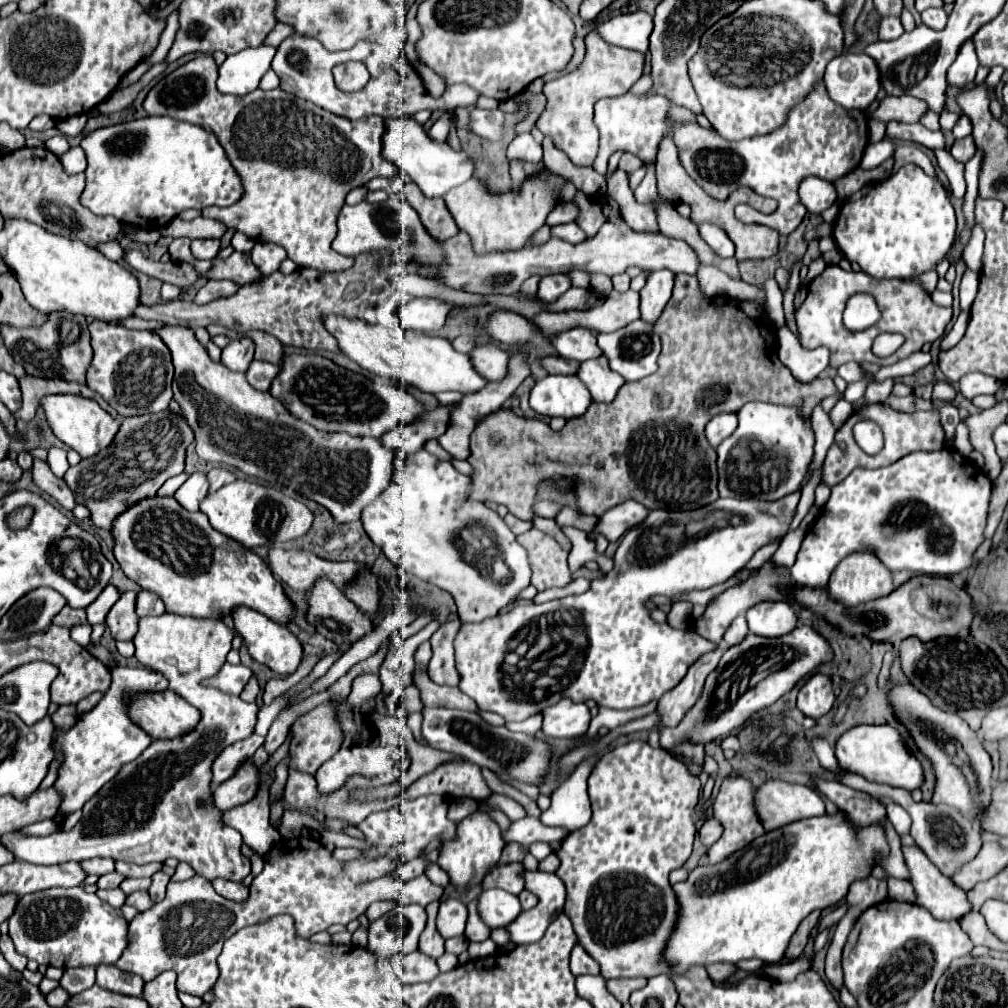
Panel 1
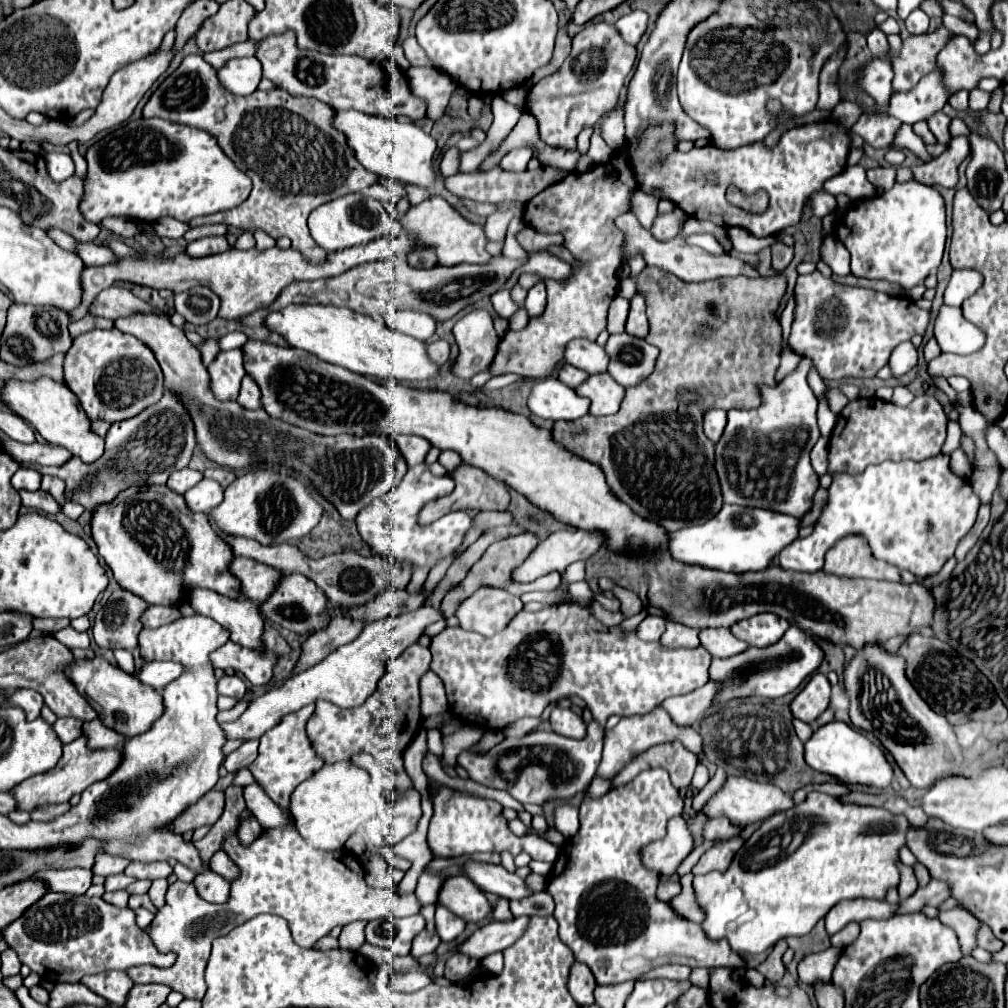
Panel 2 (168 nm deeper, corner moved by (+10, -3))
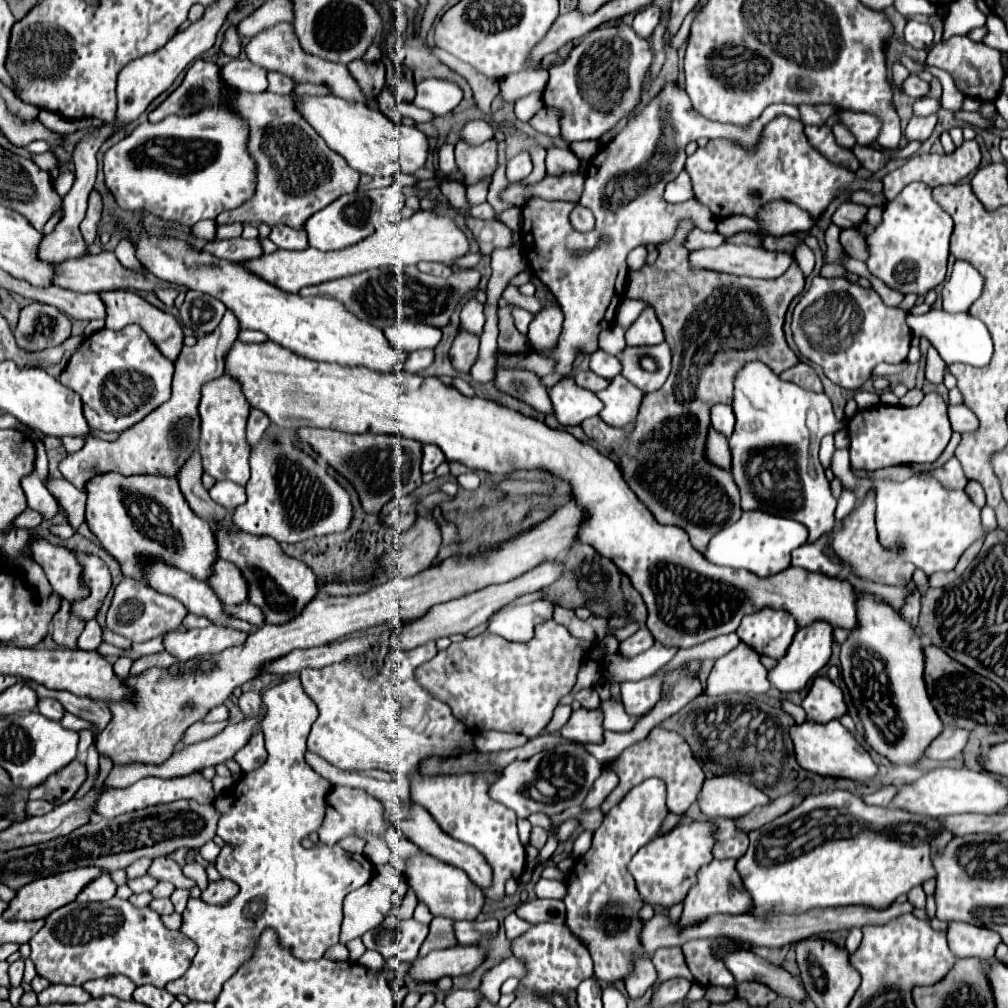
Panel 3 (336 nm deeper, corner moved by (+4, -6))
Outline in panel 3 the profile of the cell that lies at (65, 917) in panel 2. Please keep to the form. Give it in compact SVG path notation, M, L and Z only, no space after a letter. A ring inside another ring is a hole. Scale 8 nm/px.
M111 898L109 902L69 902L45 918L45 926L29 940L31 960L37 974L51 984L81 986L87 980L125 974L137 986L153 984L163 988L167 982L181 978L197 946L179 934L167 930L159 914L151 908L135 908L127 900Z

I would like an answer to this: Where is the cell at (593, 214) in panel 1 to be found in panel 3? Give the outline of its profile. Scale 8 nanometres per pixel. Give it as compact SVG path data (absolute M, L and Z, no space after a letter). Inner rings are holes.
M667 82L655 98L639 108L633 118L629 118L621 134L605 148L601 148L593 156L593 160L589 160L585 190L579 204L589 208L595 216L595 228L591 232L581 234L571 226L569 212L575 208L575 202L549 202L541 198L531 198L523 206L521 236L525 256L539 280L553 292L565 314L563 330L557 344L553 348L535 352L555 360L555 374L561 374L563 378L571 374L577 354L593 354L593 350L599 348L599 334L613 326L615 310L625 298L629 274L627 254L633 248L667 240L683 218L693 220L695 226L705 232L715 230L717 222L713 222L709 210L703 210L697 200L687 200L683 204L669 204L663 200L665 184L677 178L677 174L683 170L687 142L699 138L725 138L741 144L741 148L745 150L753 150L761 140L763 128L779 114L801 120L797 106L773 104L761 114L759 120L753 122L749 130L743 130L739 126L709 122L689 108L691 104L685 90L679 88L677 82ZM601 234L607 234L611 238L609 246L597 246Z

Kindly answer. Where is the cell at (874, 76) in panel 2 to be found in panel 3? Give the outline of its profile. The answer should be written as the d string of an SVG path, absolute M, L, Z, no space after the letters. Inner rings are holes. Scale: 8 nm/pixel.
M909 76L903 82L903 90L905 90L905 94L909 94L913 98L921 98L921 96L925 96L929 92L929 84L923 82L923 80L919 80L917 76Z

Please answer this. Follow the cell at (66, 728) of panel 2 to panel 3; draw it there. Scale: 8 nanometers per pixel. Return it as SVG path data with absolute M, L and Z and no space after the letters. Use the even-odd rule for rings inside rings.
M79 730L79 752L77 758L85 760L87 758L87 748L93 744L93 732L91 730Z

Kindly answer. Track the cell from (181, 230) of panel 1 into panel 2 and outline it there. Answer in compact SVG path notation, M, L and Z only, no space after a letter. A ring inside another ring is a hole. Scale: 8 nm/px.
M203 225L203 227L195 227L191 231L187 231L185 239L187 241L195 241L199 237L211 237L211 235L225 235L227 233L227 225Z

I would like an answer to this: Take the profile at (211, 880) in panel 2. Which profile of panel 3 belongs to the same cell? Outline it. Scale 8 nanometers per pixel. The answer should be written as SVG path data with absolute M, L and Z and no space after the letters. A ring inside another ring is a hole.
M221 878L221 880L217 880L217 882L209 882L209 886L207 886L207 890L203 890L201 898L203 898L207 904L217 904L217 906L221 906L221 904L227 904L231 898L235 898L237 892L239 892L239 886L237 886L235 882Z

